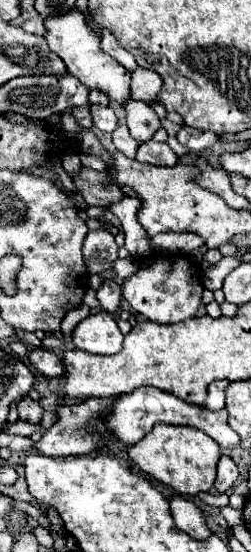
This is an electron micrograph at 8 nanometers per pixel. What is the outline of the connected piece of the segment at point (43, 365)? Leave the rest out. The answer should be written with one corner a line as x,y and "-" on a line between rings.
38,347
30,353
30,363
38,369
38,373
42,373
46,377
60,377
64,373
64,365
62,365
60,357
42,347

